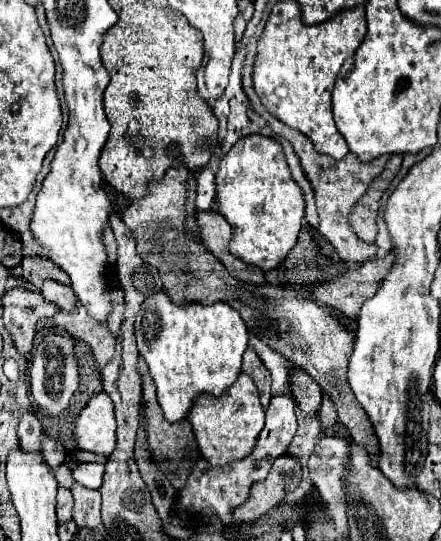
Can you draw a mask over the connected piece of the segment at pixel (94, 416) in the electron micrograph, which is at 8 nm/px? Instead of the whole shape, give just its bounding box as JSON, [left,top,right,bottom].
[76,391,116,455]

